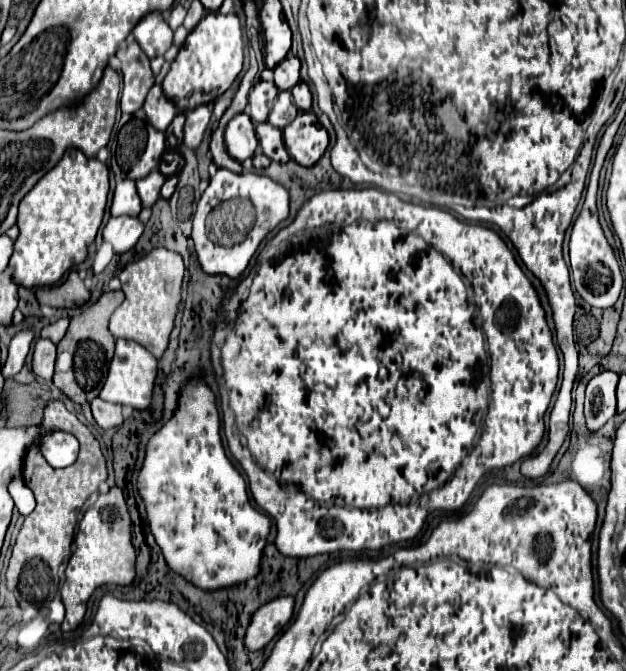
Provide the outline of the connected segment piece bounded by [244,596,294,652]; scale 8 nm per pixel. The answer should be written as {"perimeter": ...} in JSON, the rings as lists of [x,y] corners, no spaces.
{"perimeter":[[[282,596],[260,606],[256,614],[252,614],[252,620],[246,628],[244,648],[248,652],[256,652],[264,648],[290,622],[292,612],[294,612],[292,596]]]}

